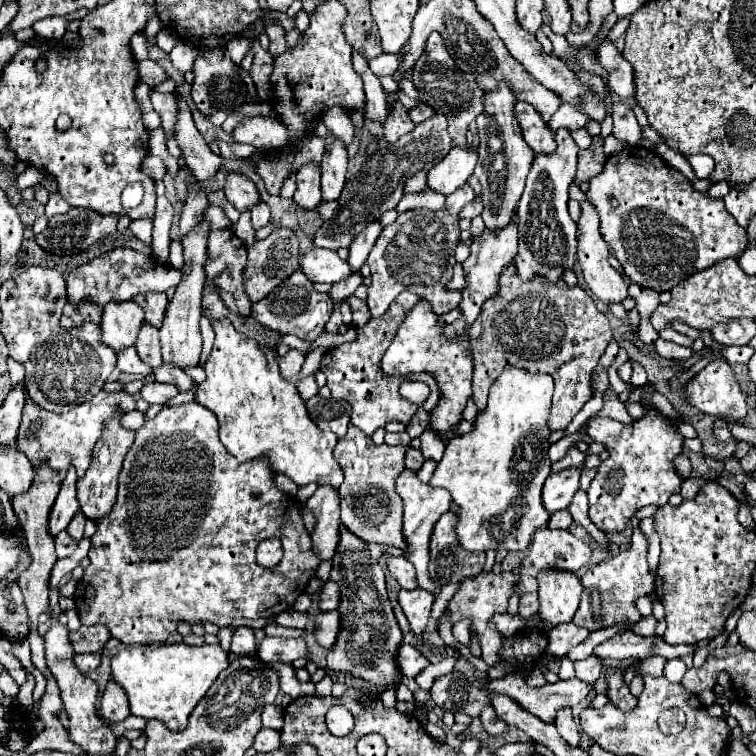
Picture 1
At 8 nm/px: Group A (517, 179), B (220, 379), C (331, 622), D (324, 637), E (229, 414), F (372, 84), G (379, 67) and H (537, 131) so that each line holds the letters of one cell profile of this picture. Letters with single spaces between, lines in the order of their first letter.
A
B E
C D
F
G
H

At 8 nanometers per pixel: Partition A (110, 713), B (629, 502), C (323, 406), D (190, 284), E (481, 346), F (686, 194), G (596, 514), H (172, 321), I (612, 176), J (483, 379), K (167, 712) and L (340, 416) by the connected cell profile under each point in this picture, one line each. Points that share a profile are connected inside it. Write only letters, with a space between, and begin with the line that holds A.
A
B G
C L
D H
E J
F I
K

